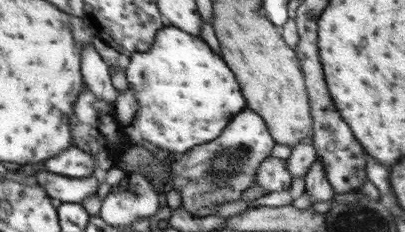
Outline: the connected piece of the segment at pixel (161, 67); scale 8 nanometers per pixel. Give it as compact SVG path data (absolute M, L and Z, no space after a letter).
M166 26L158 31L147 52L133 53L130 59L126 78L140 101L134 127L138 127L142 139L166 152L185 155L196 145L214 141L228 127L232 115L246 108L229 64L202 36Z

